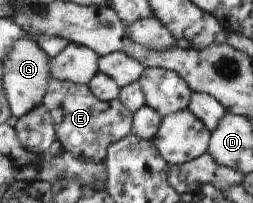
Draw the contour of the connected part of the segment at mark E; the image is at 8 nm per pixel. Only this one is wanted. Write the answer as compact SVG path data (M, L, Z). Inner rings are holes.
M52 78L43 104L52 115L58 140L72 157L81 162L104 161L108 155L108 146L124 139L132 131L133 111L126 109L118 98L112 102L102 101L86 84Z

